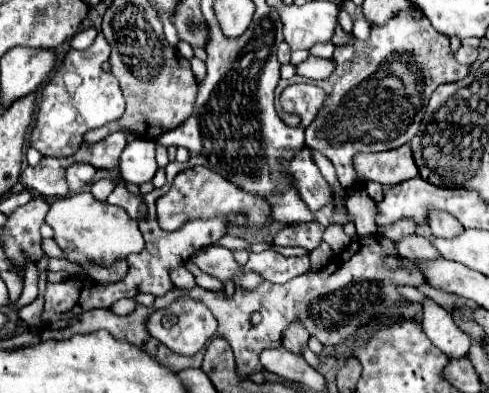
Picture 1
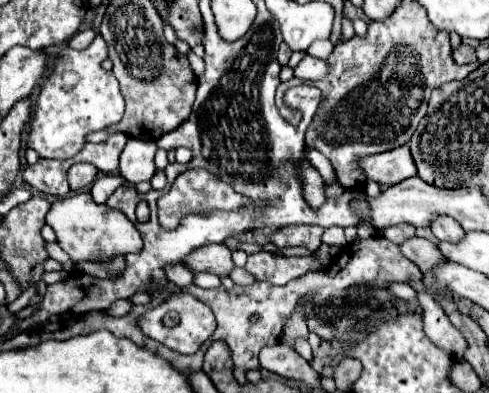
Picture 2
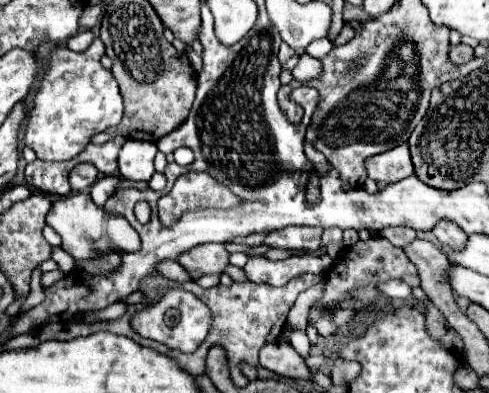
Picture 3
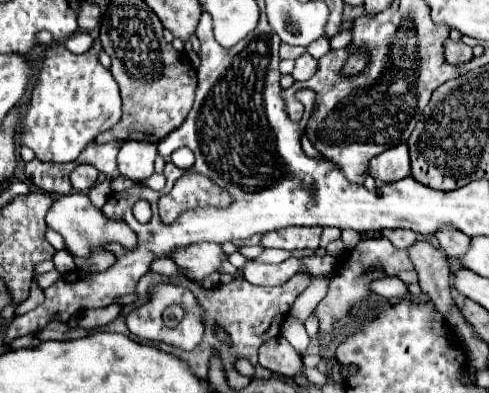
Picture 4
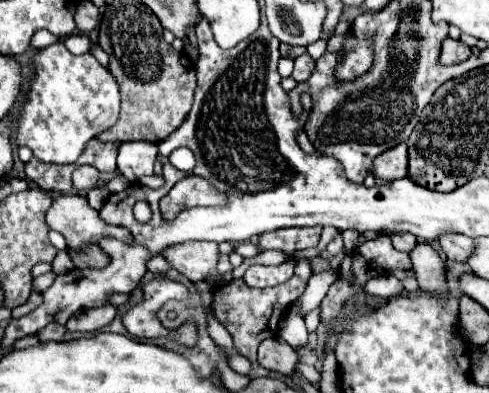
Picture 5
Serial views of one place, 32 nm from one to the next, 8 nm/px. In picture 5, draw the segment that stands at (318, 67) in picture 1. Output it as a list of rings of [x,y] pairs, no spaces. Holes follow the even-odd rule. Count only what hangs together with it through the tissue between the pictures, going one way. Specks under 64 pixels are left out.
[[[306,52],[306,54],[302,54],[302,56],[298,56],[296,60],[294,60],[294,80],[296,82],[304,82],[304,80],[308,80],[308,76],[312,74],[312,68],[316,66],[316,60]]]

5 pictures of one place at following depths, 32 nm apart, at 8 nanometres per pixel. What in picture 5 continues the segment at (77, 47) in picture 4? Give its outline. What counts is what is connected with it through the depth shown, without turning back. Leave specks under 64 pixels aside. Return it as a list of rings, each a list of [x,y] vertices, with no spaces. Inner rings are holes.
[[[76,32],[76,34],[72,34],[72,36],[68,36],[66,40],[64,40],[64,46],[72,52],[72,54],[86,54],[88,50],[90,50],[90,36],[88,34],[80,34],[80,32]]]

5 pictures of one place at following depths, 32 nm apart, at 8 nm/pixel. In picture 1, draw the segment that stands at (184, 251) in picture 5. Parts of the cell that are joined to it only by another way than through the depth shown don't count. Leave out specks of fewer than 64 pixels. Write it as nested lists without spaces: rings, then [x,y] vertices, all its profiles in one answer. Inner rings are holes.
[[[208,246],[208,248],[202,248],[200,252],[196,252],[192,258],[190,258],[202,272],[218,278],[222,284],[226,282],[234,282],[234,276],[240,274],[240,272],[246,272],[246,266],[238,264],[232,256],[230,250],[222,248],[222,246]]]

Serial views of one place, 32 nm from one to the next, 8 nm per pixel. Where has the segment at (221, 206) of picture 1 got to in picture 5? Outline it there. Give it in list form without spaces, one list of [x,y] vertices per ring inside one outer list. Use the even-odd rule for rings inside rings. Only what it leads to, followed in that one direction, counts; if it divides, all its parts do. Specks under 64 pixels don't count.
[[[188,174],[174,188],[160,200],[160,212],[164,220],[174,220],[182,210],[194,206],[224,206],[226,204],[224,192],[216,192],[208,180],[202,176]]]

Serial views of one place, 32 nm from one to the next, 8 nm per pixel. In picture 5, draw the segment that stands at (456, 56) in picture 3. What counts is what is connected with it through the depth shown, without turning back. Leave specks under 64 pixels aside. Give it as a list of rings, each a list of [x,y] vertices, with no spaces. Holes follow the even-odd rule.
[[[446,38],[442,42],[442,54],[440,54],[442,64],[460,64],[460,62],[468,60],[470,56],[472,56],[472,50],[464,42],[452,40],[452,38]]]

